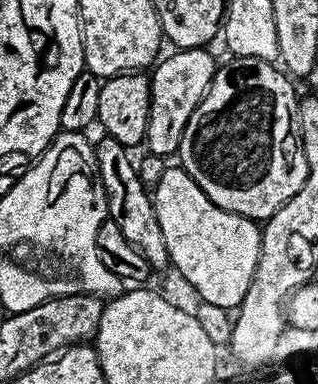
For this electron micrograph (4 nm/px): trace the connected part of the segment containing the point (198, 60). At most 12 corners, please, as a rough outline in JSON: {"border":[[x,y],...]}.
{"border":[[176,49],[150,71],[146,153],[178,151],[217,61]]}

